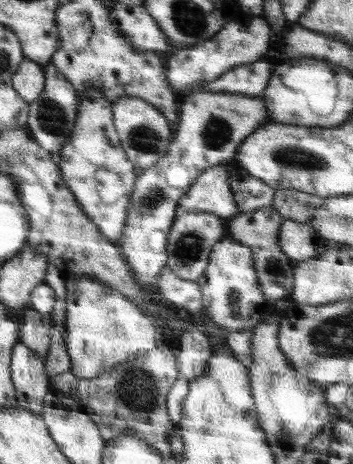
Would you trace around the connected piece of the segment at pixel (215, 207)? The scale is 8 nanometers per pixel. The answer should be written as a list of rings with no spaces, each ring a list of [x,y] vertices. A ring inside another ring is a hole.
[[[236,157],[207,168],[180,201],[180,213],[209,212],[225,219],[240,214],[232,192],[232,170],[237,167]]]

